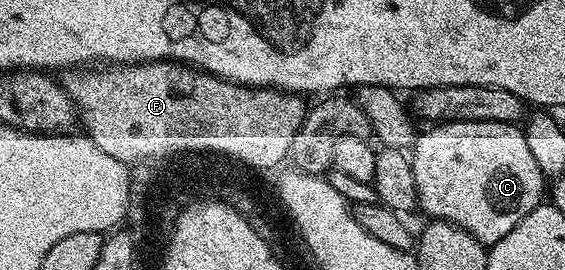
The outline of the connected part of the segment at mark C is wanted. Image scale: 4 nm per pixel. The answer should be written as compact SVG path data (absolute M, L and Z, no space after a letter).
M444 122L442 124L432 125L427 131L420 133L410 151L411 167L413 168L413 180L417 180L417 196L419 197L418 209L424 210L431 220L442 220L452 222L454 226L461 227L469 236L473 236L478 242L490 248L495 245L501 236L509 236L513 232L515 225L529 212L533 212L544 201L545 198L545 177L538 167L537 161L533 160L533 155L529 152L529 146L526 144L524 131L518 125L510 126L509 124L497 124L496 122Z

